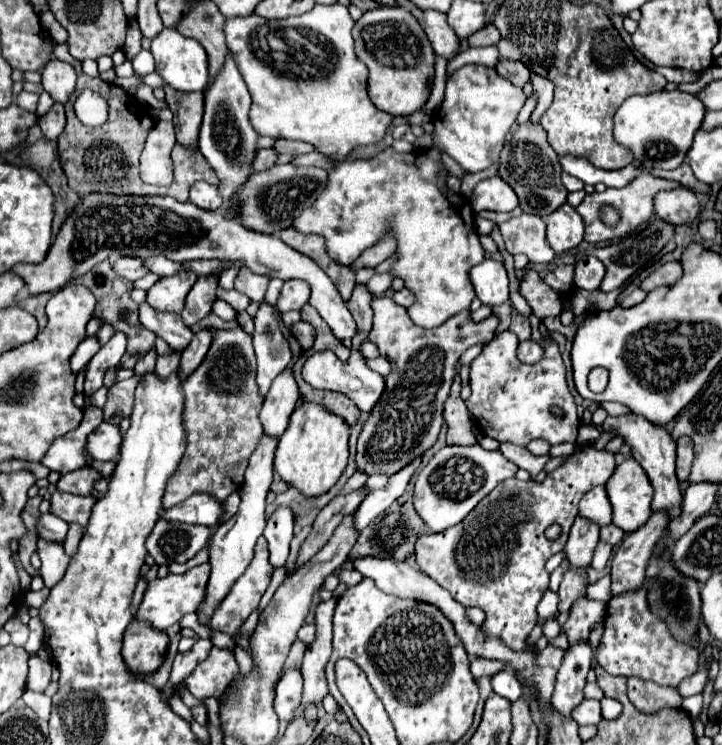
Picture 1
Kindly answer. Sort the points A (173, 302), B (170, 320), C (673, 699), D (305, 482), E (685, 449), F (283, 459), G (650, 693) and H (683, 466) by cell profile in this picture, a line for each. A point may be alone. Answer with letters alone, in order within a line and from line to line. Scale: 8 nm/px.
A
B
C G
D F
E H

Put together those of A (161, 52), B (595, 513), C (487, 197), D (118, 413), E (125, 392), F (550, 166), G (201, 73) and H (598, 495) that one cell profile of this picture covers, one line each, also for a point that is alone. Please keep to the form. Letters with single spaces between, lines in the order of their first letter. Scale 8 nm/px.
A G
B H
C
D E
F

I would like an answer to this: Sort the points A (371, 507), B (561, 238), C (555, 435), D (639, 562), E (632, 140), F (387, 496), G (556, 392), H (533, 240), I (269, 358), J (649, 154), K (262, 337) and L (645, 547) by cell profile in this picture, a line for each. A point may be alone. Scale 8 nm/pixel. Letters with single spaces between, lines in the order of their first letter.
A F
B
C G
D L
E J
H
I K

